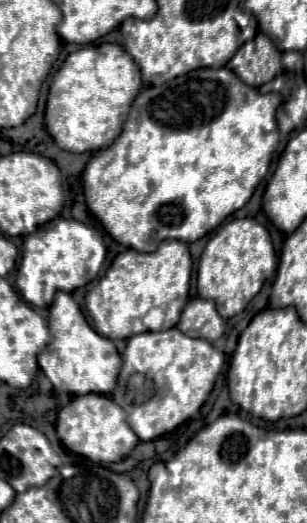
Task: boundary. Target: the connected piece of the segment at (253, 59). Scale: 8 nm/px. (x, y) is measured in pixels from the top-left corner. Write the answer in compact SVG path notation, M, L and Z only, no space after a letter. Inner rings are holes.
M258 33L238 49L228 63L228 69L232 69L244 83L260 87L262 83L274 79L274 75L282 69L280 51L274 47L268 35Z

